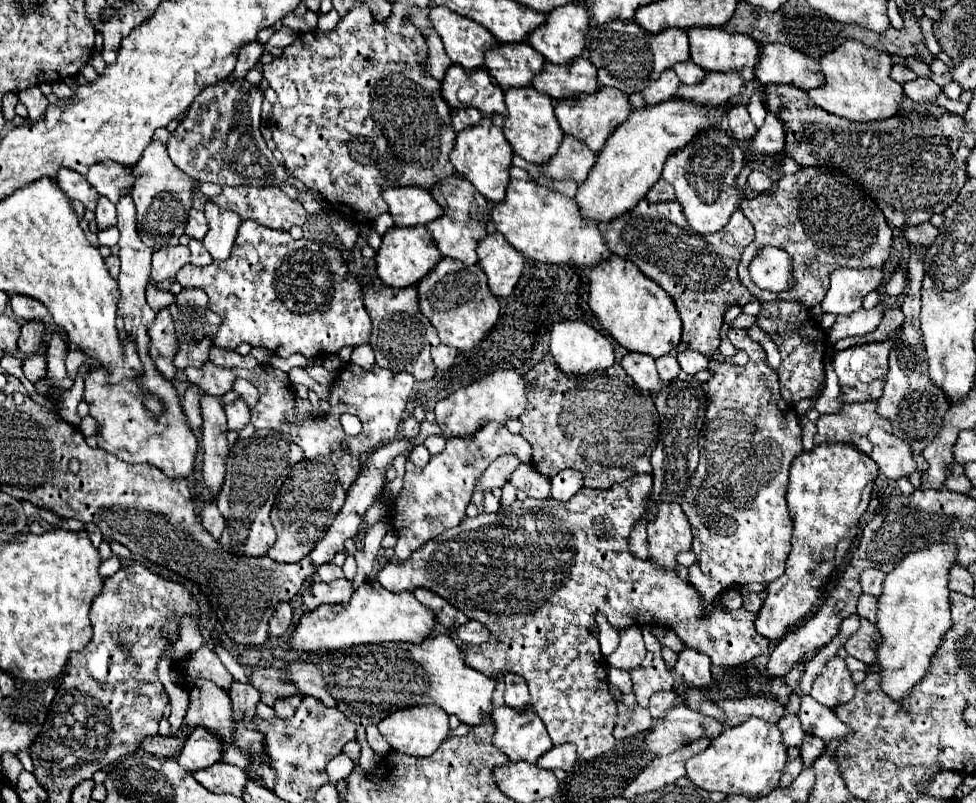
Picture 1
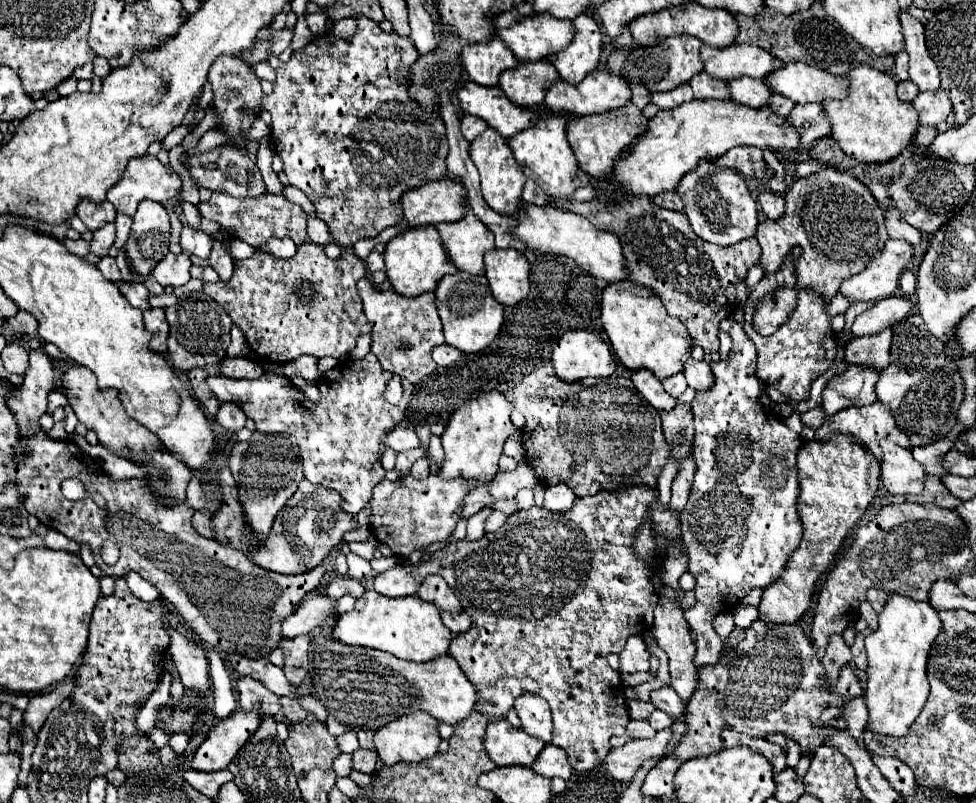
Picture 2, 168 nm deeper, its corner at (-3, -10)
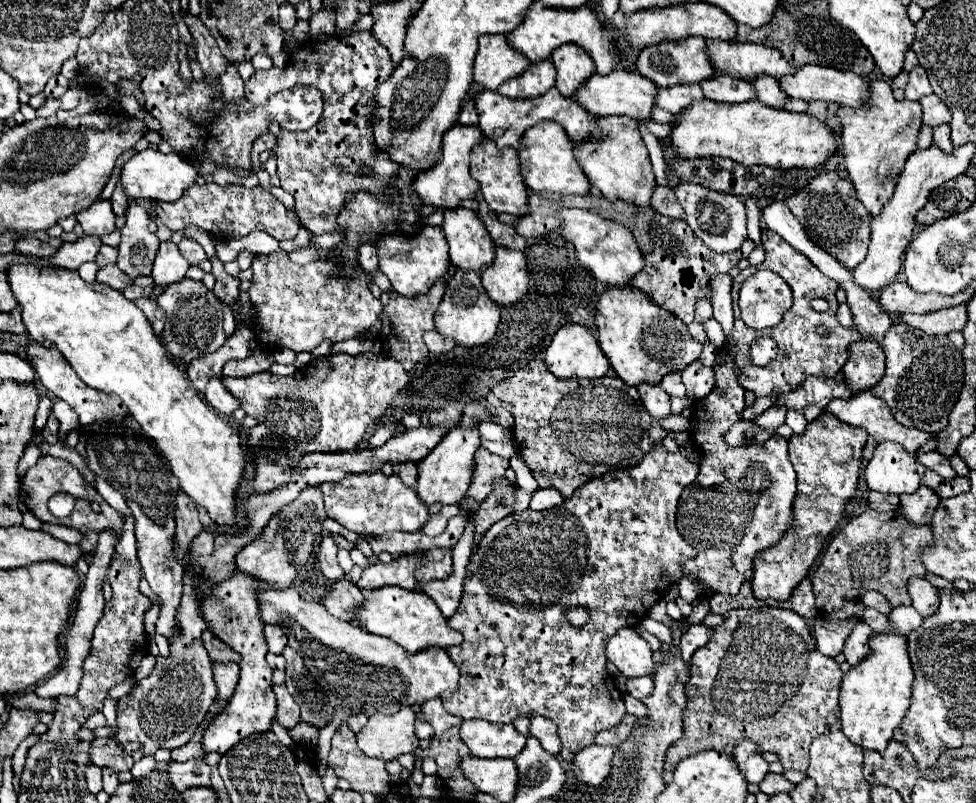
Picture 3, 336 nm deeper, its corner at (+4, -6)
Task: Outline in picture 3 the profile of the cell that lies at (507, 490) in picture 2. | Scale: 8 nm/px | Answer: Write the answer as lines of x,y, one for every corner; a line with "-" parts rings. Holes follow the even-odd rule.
486,448
478,450
476,456
476,470
474,470
474,484
470,486
468,498
476,498
482,502
488,494
494,492
494,480
504,478
508,470
508,460
490,454

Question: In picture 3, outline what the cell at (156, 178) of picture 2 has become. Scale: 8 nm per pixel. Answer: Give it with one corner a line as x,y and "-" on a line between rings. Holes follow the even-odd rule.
146,148
134,154
124,166
120,174
120,184
130,200
178,200
182,192
194,182
196,170
194,166
178,154
162,154
160,150

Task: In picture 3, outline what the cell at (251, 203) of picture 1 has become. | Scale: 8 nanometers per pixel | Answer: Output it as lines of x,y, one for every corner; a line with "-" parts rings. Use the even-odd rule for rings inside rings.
192,184
176,202
156,202
156,216
170,230
182,230
186,224
196,224
208,230
218,240
242,238
242,236
248,236
252,230
264,230
272,234
276,240
292,240
300,226
298,216
286,210
284,204
278,202
262,186
256,186
254,190
246,190
244,186
238,186
238,184
232,184
232,186

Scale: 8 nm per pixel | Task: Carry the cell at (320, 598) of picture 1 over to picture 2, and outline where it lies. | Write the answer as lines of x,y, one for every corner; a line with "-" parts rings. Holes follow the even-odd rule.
309,596
305,598
299,608
283,620
281,636
283,638
297,638
301,634
311,634
315,628
331,624
335,616
335,606
329,596

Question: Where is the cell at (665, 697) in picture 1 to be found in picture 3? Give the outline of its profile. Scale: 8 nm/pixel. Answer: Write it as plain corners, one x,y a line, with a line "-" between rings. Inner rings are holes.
624,694
624,702
626,702
628,714
634,714
634,716
638,716
638,718
646,718
646,716
648,716
648,714
644,714
644,712
648,712
648,710
644,708
644,704
642,704
640,700
636,700
636,698
632,698
630,694

